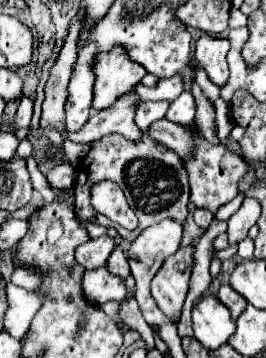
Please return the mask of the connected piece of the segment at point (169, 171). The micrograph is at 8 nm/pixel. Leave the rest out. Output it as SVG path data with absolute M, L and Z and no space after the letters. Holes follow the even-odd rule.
M140 102L136 108L136 126L142 132L142 138L138 142L132 142L124 138L122 134L108 134L92 144L90 154L80 162L78 166L78 178L76 178L76 216L82 220L94 220L94 210L90 204L90 190L94 184L102 180L112 180L116 182L124 194L128 204L138 216L138 228L134 230L120 230L120 236L126 240L134 240L142 230L146 230L152 224L158 224L162 220L176 220L184 222L188 216L188 200L190 200L190 186L188 186L188 174L184 168L182 158L174 152L168 150L166 146L158 144L156 140L150 138L148 130L150 124L164 118L170 102ZM136 162L136 164L130 164Z

